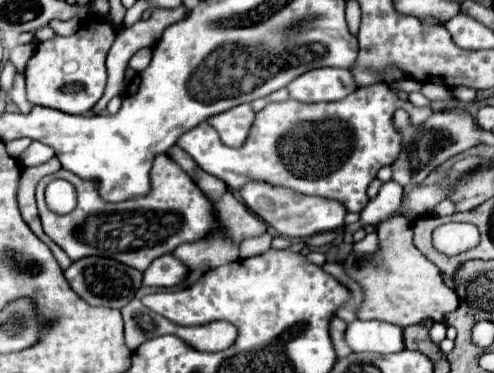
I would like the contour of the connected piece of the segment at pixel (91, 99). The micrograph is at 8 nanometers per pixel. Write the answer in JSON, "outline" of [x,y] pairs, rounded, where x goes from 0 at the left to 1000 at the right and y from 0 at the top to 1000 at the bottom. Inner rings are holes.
{"outline":[[[188,51],[168,62],[164,78],[140,99],[111,94],[107,105],[79,115],[51,190],[59,276],[119,292],[128,303],[176,308],[188,282],[209,260],[217,217],[213,153],[229,121],[229,105],[233,72],[213,56]]]}

